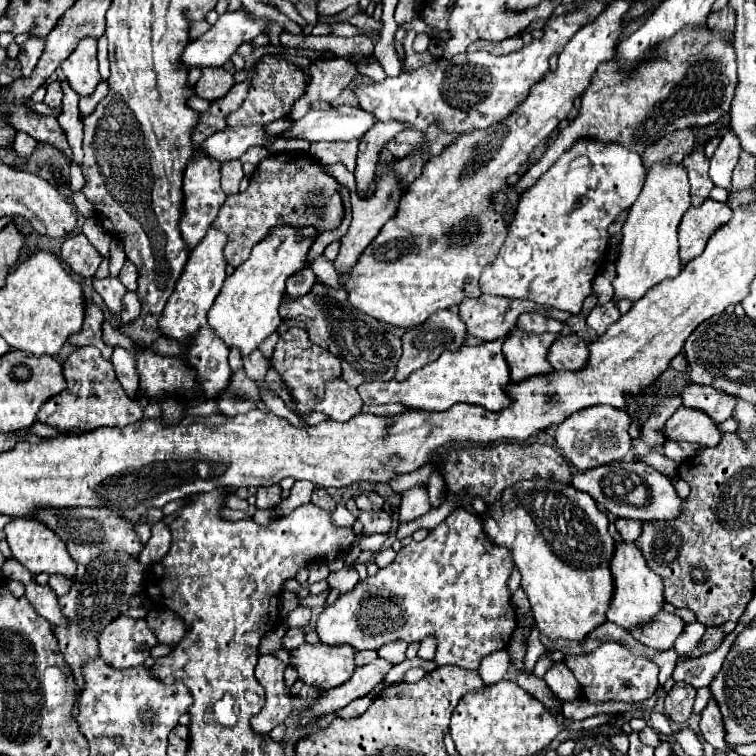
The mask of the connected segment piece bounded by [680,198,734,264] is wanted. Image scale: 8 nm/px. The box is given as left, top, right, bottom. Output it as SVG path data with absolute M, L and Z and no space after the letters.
M712 198L704 200L704 204L698 208L690 206L680 224L680 258L684 264L686 260L696 258L704 250L712 232L728 224L732 216L734 214L728 202L716 202Z

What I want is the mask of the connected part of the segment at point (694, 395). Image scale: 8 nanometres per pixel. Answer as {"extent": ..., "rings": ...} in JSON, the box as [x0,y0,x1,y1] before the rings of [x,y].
{"extent":[682,384,736,422],"rings":[[[700,384],[686,386],[682,392],[682,400],[688,408],[698,408],[702,412],[708,412],[716,422],[724,422],[726,418],[730,418],[736,408],[736,398],[732,394]]]}

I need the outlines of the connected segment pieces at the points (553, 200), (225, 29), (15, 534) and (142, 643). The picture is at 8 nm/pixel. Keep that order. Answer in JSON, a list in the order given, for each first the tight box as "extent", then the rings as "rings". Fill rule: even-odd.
[{"extent":[480,138,646,314],"rings":[[[578,138],[536,184],[532,184],[518,202],[514,220],[508,228],[508,238],[500,256],[484,268],[480,288],[484,294],[522,298],[550,308],[578,314],[582,302],[592,294],[592,280],[608,254],[608,226],[618,214],[636,202],[646,180],[646,170],[640,156],[620,142],[600,142],[592,138]]]},{"extent":[182,10,276,68],"rings":[[[246,10],[226,12],[226,14],[222,14],[222,16],[218,18],[218,22],[216,22],[206,34],[202,34],[200,38],[196,38],[196,40],[192,40],[192,42],[188,44],[188,48],[184,50],[182,60],[184,60],[190,68],[194,68],[194,66],[200,66],[200,68],[206,68],[206,66],[222,66],[222,64],[234,54],[234,50],[236,50],[242,42],[254,40],[258,34],[264,34],[272,24],[276,24],[276,22],[272,22],[272,20],[268,20],[268,18],[256,18],[256,16],[248,14]]]},{"extent":[4,520,76,576],"rings":[[[12,520],[10,524],[6,524],[4,528],[6,532],[6,540],[10,544],[12,556],[24,566],[28,568],[32,574],[64,574],[64,576],[74,576],[76,574],[76,562],[70,558],[66,544],[52,532],[48,530],[48,526],[44,526],[38,520]]]},{"extent":[98,614,158,668],"rings":[[[120,614],[98,634],[100,658],[112,668],[132,668],[140,666],[148,648],[158,644],[154,632],[146,626],[146,620],[134,620]]]}]

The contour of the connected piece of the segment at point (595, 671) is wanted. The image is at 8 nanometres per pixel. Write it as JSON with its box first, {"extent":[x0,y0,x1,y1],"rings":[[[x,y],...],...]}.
{"extent":[564,642,656,702],"rings":[[[604,642],[594,652],[578,654],[578,656],[566,656],[564,660],[576,680],[580,682],[582,694],[590,702],[644,702],[648,700],[656,690],[656,666],[640,656],[634,656],[628,648],[624,648],[618,642]]]}

